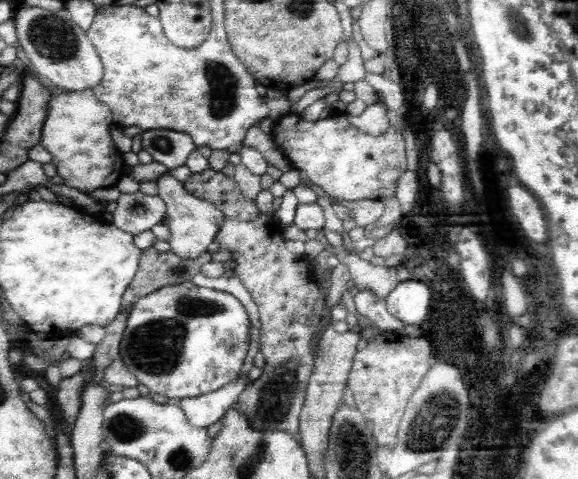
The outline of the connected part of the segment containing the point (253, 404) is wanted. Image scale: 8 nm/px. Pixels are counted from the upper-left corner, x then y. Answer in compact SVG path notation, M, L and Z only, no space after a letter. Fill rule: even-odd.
M209 167L198 174L191 174L182 183L186 191L210 201L223 212L225 222L214 241L221 249L231 251L231 259L237 263L234 275L241 280L253 301L257 304L260 327L260 351L265 358L261 376L245 386L235 404L262 431L283 431L298 434L300 413L306 398L306 389L316 358L311 349L311 339L319 331L320 319L313 316L319 297L309 262L287 250L283 228L273 215L261 213L254 201L247 200L235 183L222 171Z

